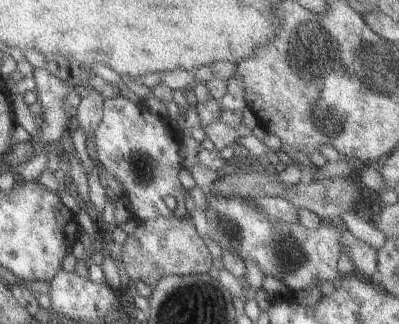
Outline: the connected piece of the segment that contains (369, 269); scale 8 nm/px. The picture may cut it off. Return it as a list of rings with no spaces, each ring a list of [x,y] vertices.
[[[346,229],[340,235],[340,250],[348,255],[354,266],[354,272],[374,280],[376,275],[377,250],[355,239]]]

